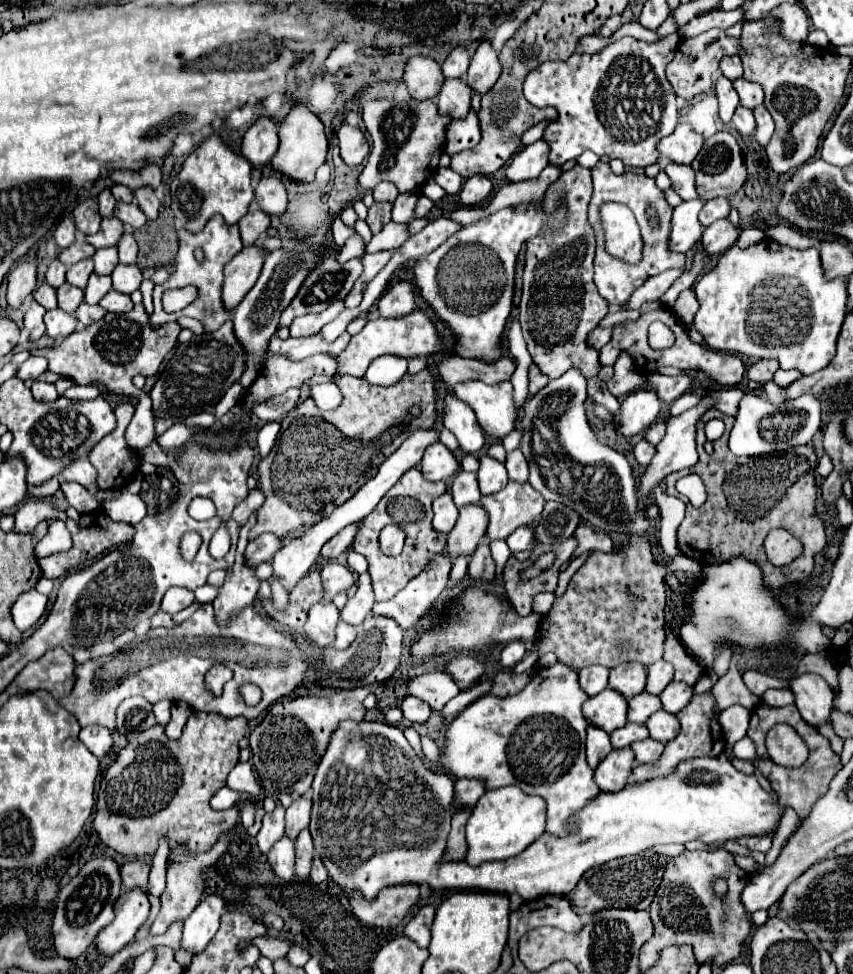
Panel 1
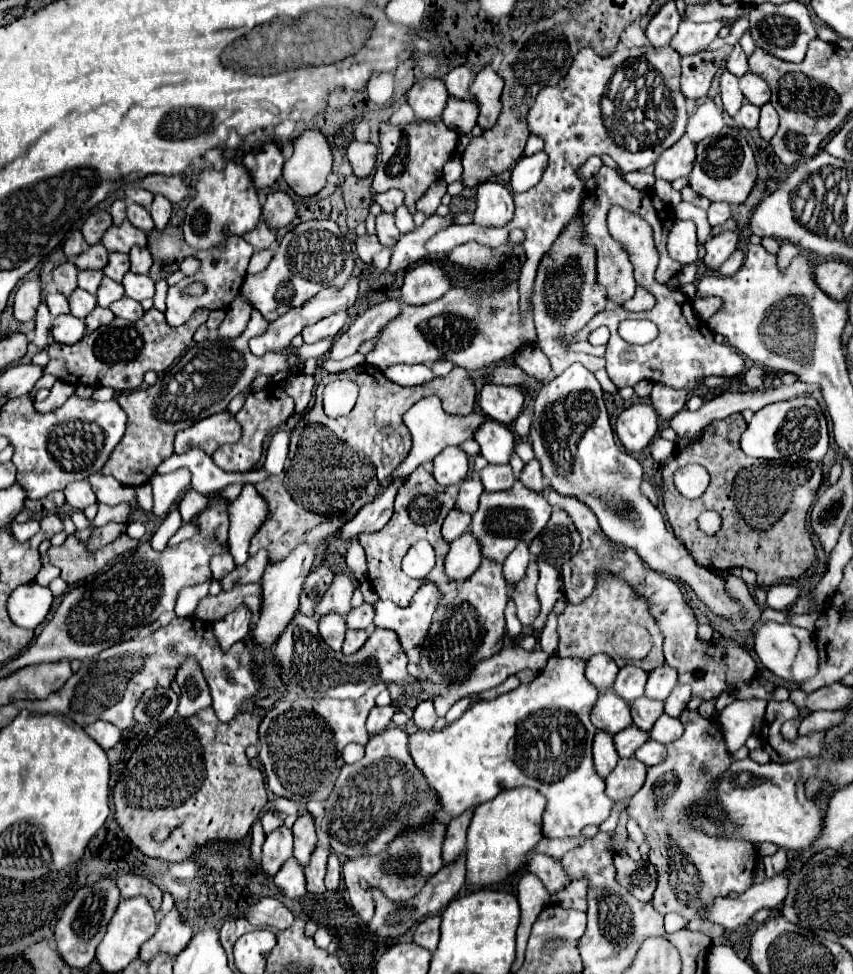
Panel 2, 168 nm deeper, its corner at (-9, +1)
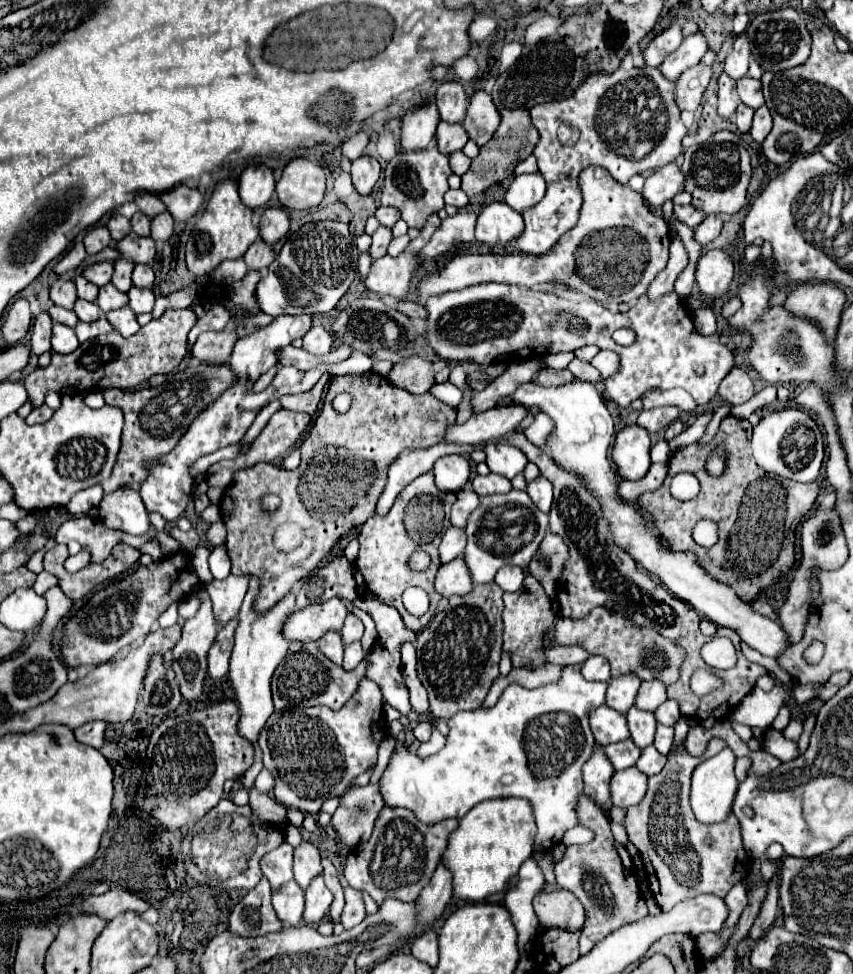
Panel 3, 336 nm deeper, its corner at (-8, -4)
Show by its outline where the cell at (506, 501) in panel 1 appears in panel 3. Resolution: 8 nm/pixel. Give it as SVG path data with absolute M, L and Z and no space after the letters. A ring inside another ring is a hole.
M510 489L504 495L480 497L480 505L470 513L466 535L468 545L464 561L468 565L470 577L474 583L490 583L498 569L506 565L528 567L530 559L540 549L544 535L548 533L548 515L542 513L528 497L526 491Z

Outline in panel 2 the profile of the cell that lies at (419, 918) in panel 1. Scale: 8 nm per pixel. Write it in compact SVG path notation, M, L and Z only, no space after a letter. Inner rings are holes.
M439 914L427 916L423 922L419 922L413 940L419 946L423 946L423 948L433 952L437 948L437 944L439 944L439 926L441 926L441 916Z

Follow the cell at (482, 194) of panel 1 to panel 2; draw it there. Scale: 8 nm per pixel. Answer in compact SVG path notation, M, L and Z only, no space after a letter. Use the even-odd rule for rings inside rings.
M483 182L477 186L475 222L483 226L505 226L513 216L513 196L499 182Z

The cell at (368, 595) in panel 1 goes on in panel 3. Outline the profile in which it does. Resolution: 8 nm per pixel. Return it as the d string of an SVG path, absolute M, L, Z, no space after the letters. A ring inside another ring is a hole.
M350 613L350 615L346 617L346 621L344 621L342 631L340 631L344 645L350 645L350 643L354 643L354 641L360 641L360 639L362 639L362 633L364 633L362 621Z

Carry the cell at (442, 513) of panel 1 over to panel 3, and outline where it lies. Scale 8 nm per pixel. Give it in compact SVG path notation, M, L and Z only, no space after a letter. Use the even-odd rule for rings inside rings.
M450 527L440 543L440 561L442 563L450 563L456 557L464 555L464 547L466 547L466 533L462 529L454 529Z

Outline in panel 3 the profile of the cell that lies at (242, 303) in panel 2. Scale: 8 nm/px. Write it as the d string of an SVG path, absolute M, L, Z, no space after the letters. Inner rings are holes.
M234 331L202 333L198 337L198 341L194 343L192 357L206 365L224 365L224 363L228 363L228 357L232 353L236 339L238 337L234 337Z

